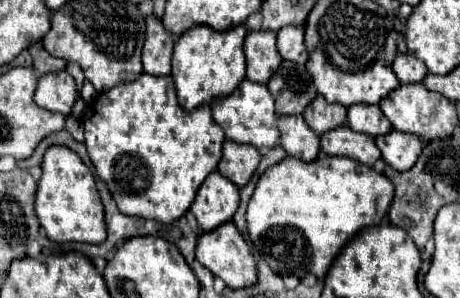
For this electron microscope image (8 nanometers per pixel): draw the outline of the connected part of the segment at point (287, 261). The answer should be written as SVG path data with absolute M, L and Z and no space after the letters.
M285 156L281 162L267 168L257 180L255 192L247 206L249 240L273 272L305 278L309 270L309 274L323 278L327 274L327 266L331 266L335 254L339 254L339 248L343 248L363 228L381 222L387 214L387 206L391 204L391 194L393 186L383 174L355 162L353 158L321 156L315 162L303 162L299 158Z

